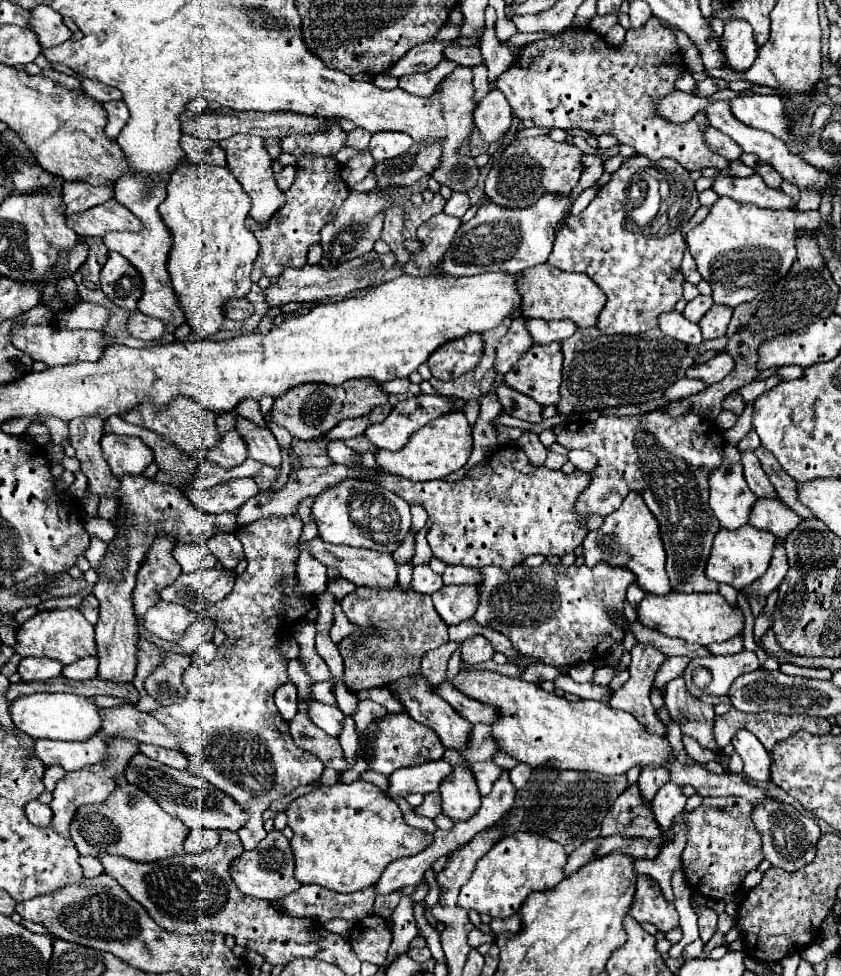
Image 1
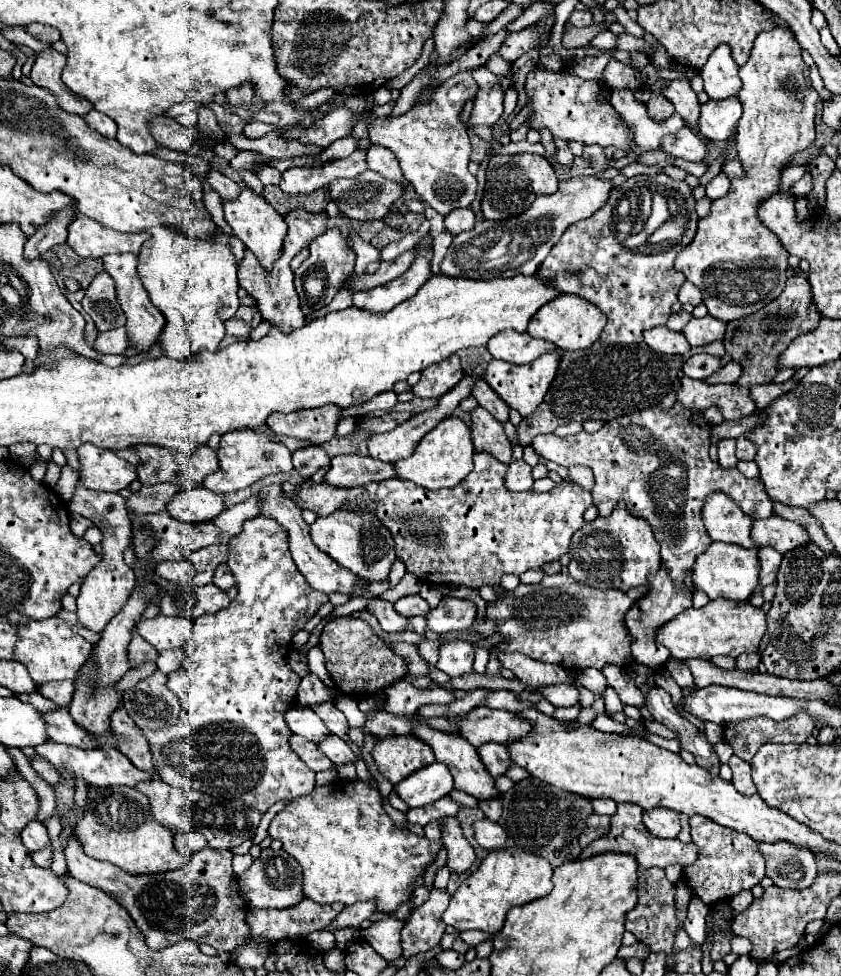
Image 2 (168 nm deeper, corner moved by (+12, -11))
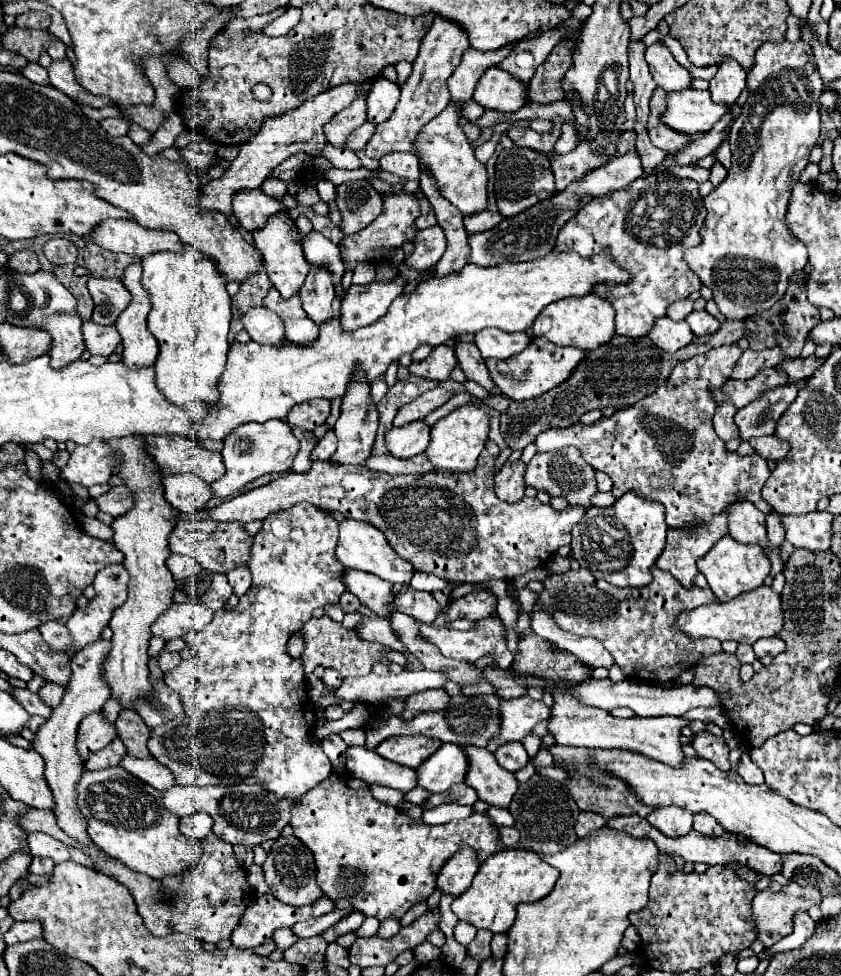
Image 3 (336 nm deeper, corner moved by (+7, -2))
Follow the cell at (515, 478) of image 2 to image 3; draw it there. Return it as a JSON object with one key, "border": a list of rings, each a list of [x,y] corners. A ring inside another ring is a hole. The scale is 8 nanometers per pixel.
{"border":[[[519,460],[515,464],[505,464],[495,476],[495,494],[499,494],[503,502],[519,502],[525,496],[523,472],[525,464]]]}

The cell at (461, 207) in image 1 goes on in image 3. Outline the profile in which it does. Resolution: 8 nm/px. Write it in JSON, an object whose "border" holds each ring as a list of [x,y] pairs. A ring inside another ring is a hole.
{"border":[[[479,212],[475,216],[467,216],[465,218],[465,228],[469,234],[475,234],[475,232],[485,232],[485,230],[491,230],[495,228],[499,222],[503,220],[501,214],[495,214],[495,212]]]}

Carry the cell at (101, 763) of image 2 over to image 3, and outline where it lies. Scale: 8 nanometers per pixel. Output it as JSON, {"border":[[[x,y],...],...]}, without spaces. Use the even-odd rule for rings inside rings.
{"border":[[[125,754],[123,760],[119,762],[119,766],[127,768],[127,772],[131,772],[133,776],[137,776],[145,784],[151,784],[159,792],[175,786],[175,776],[171,776],[171,770],[165,768],[163,764],[159,764],[155,758],[137,760],[137,758]]]}

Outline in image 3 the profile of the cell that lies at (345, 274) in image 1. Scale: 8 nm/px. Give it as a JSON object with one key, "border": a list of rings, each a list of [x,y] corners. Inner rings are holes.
{"border":[[[439,226],[419,230],[415,236],[415,252],[405,260],[405,264],[417,270],[427,270],[441,260],[445,248],[447,240]]]}

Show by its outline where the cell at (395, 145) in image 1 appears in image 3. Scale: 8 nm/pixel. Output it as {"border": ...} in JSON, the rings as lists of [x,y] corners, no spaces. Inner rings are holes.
{"border":[[[391,152],[385,154],[381,158],[381,168],[401,176],[403,180],[419,180],[421,168],[419,168],[419,160],[415,160],[413,152]]]}

